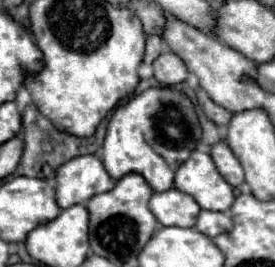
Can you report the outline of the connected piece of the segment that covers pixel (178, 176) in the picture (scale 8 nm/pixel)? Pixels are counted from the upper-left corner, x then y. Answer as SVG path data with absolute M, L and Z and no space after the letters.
M193 150L189 160L183 162L179 166L179 170L175 172L175 188L177 190L185 190L185 194L193 196L195 202L203 208L203 210L217 210L217 212L227 212L231 206L233 206L233 200L235 200L235 194L233 194L233 188L221 178L221 174L217 172L213 160L209 154L205 152L199 152L199 150Z

